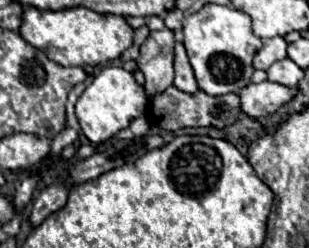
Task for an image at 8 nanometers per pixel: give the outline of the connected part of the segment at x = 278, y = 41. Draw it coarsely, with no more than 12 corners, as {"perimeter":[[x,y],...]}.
{"perimeter":[[276,36],[264,42],[254,56],[254,68],[268,70],[284,60],[286,40]]}

